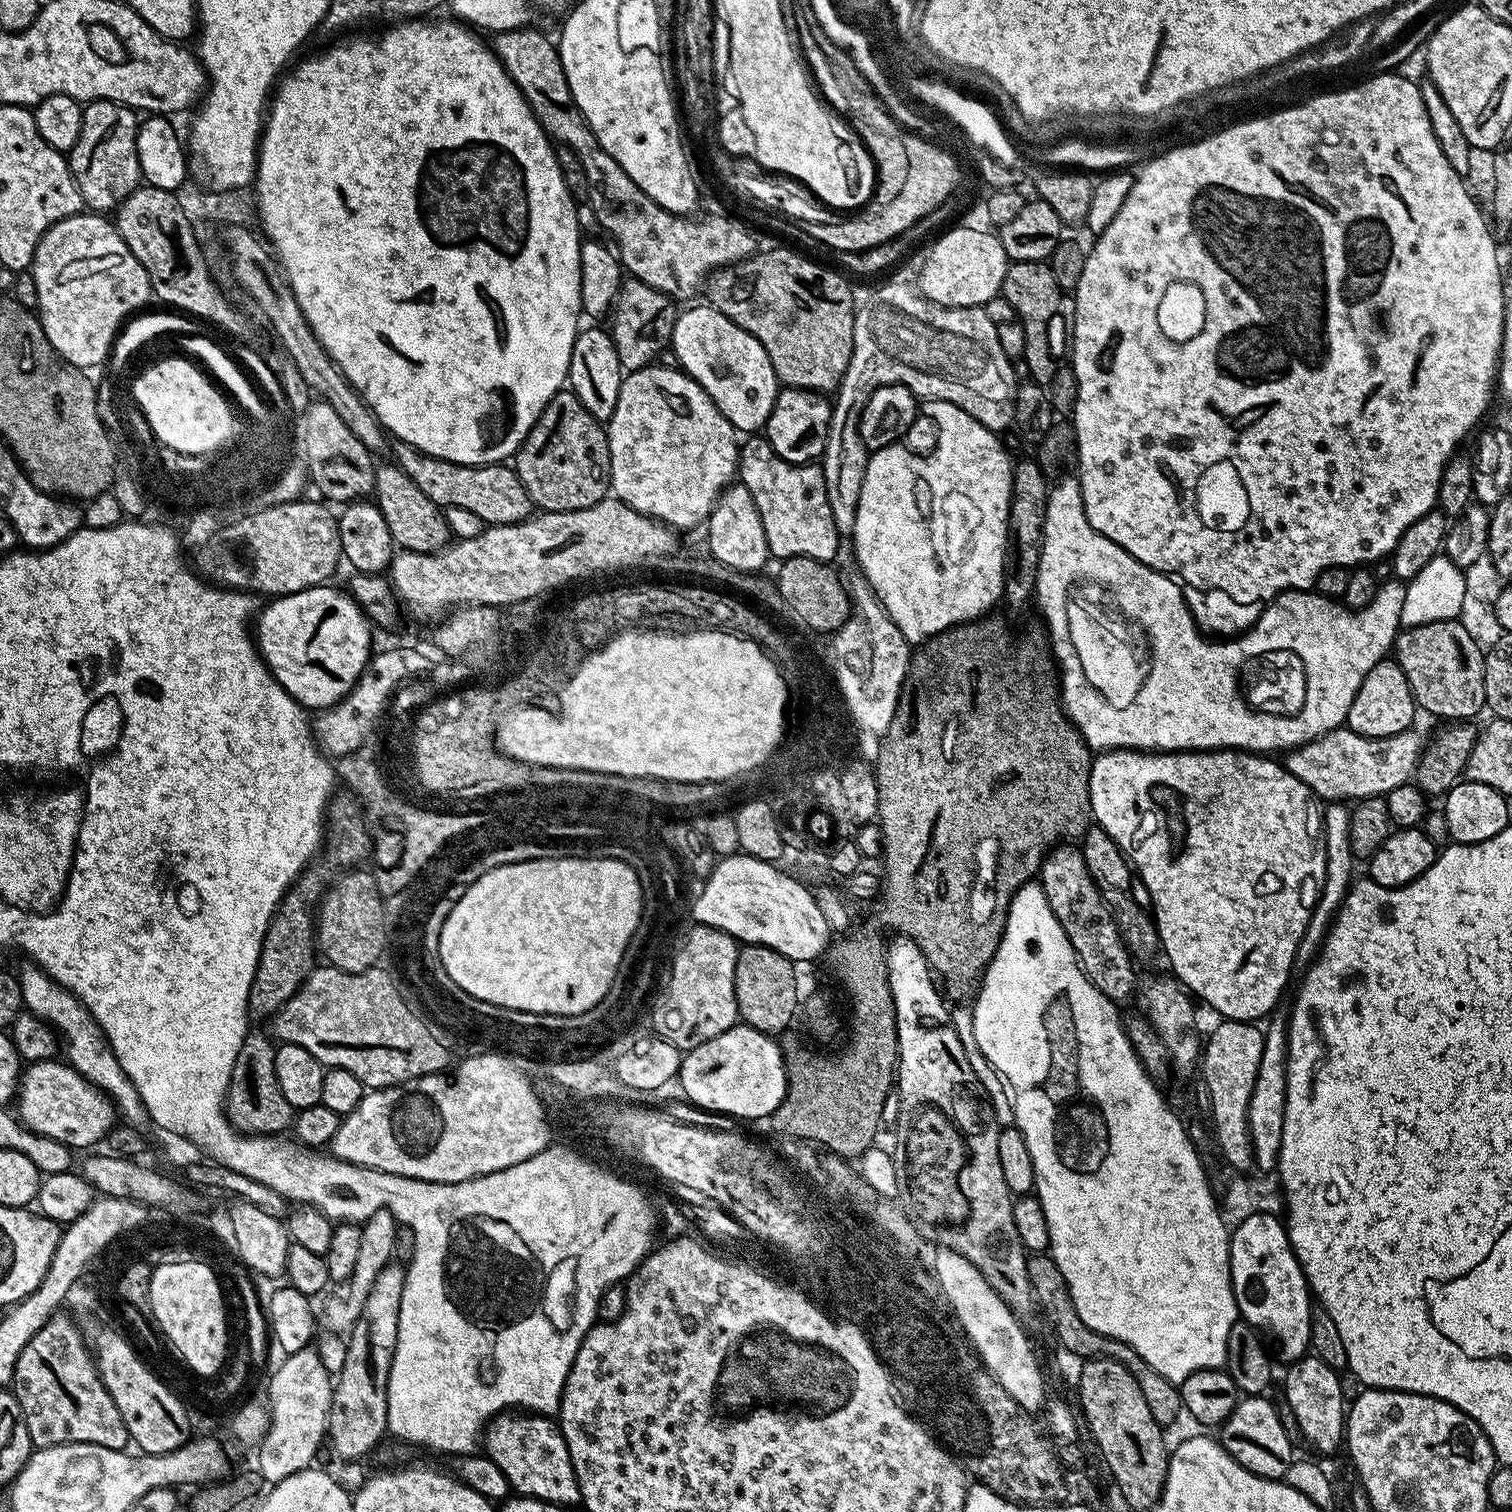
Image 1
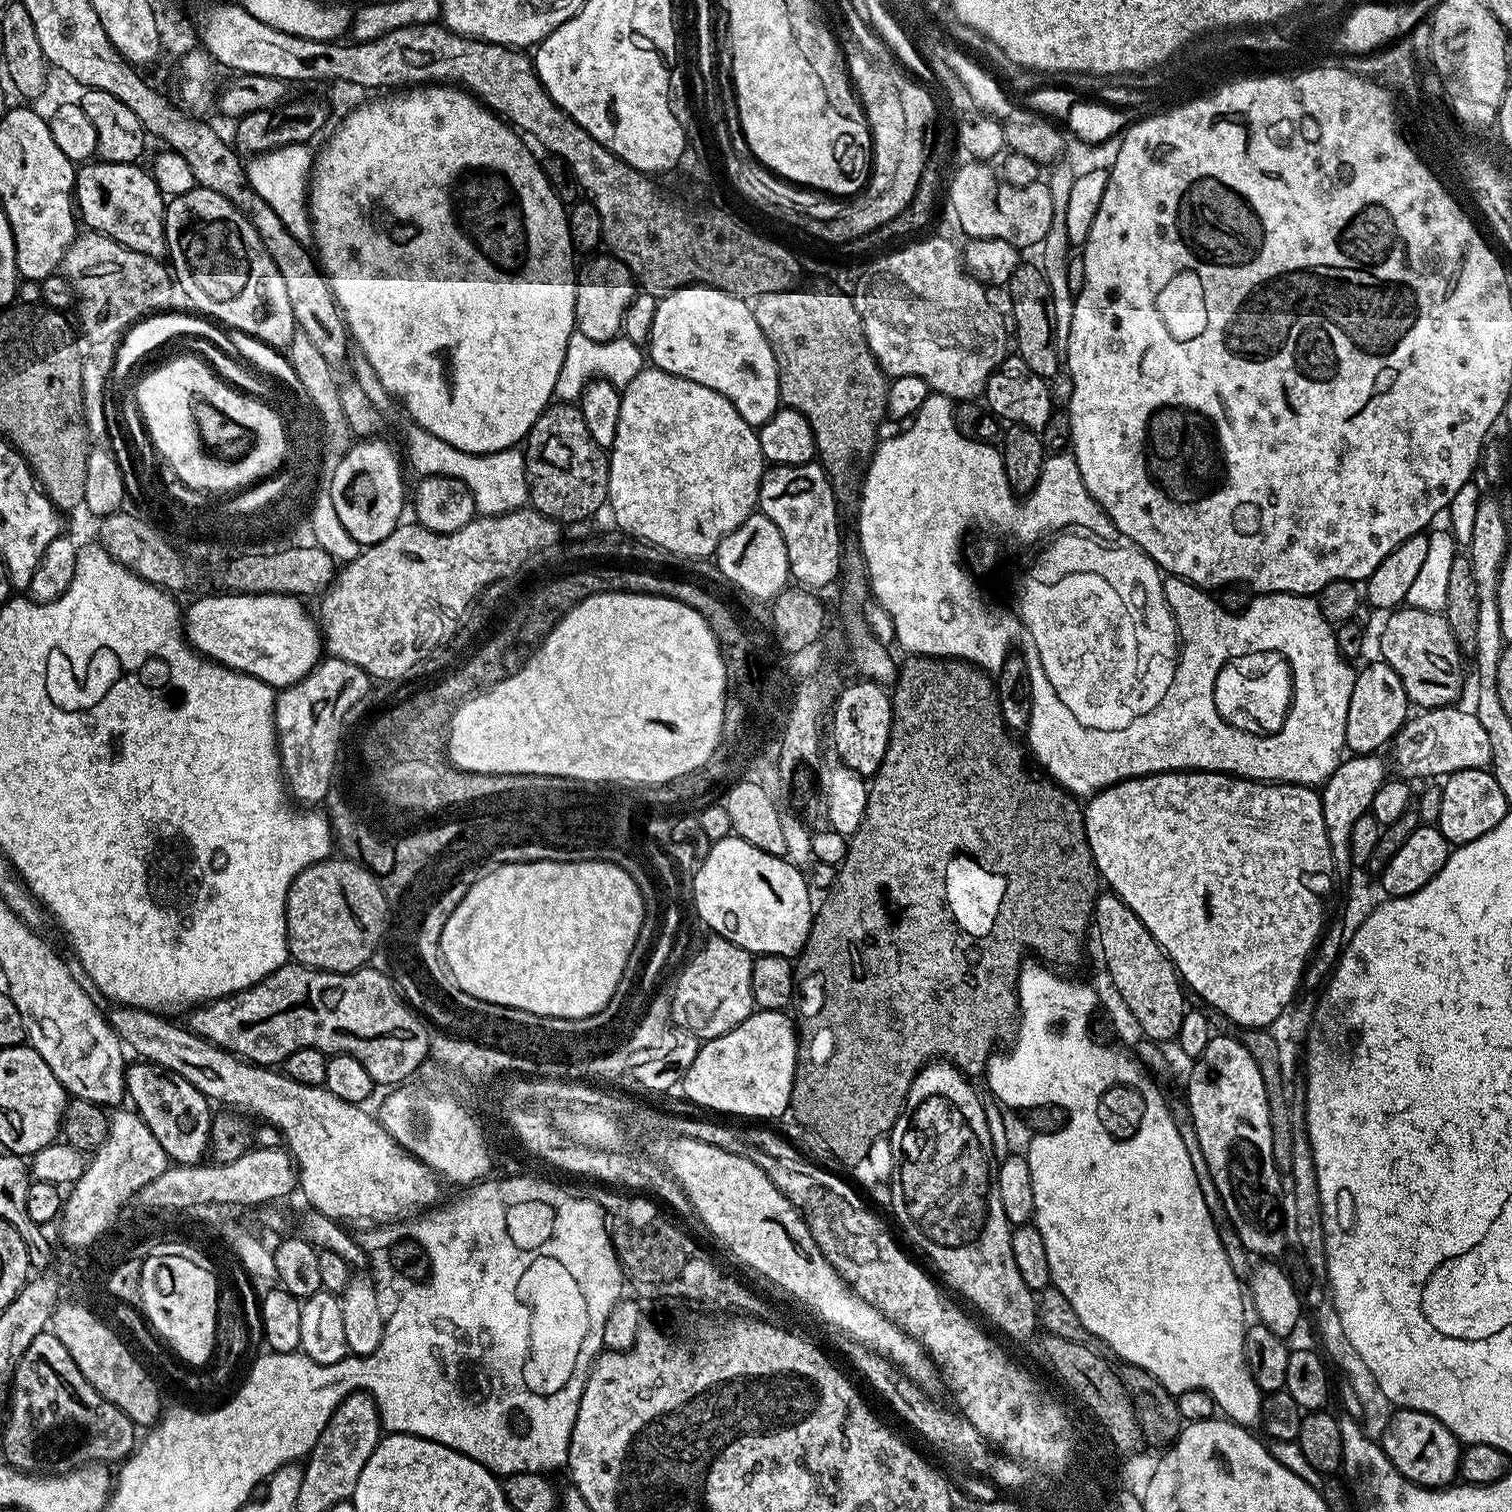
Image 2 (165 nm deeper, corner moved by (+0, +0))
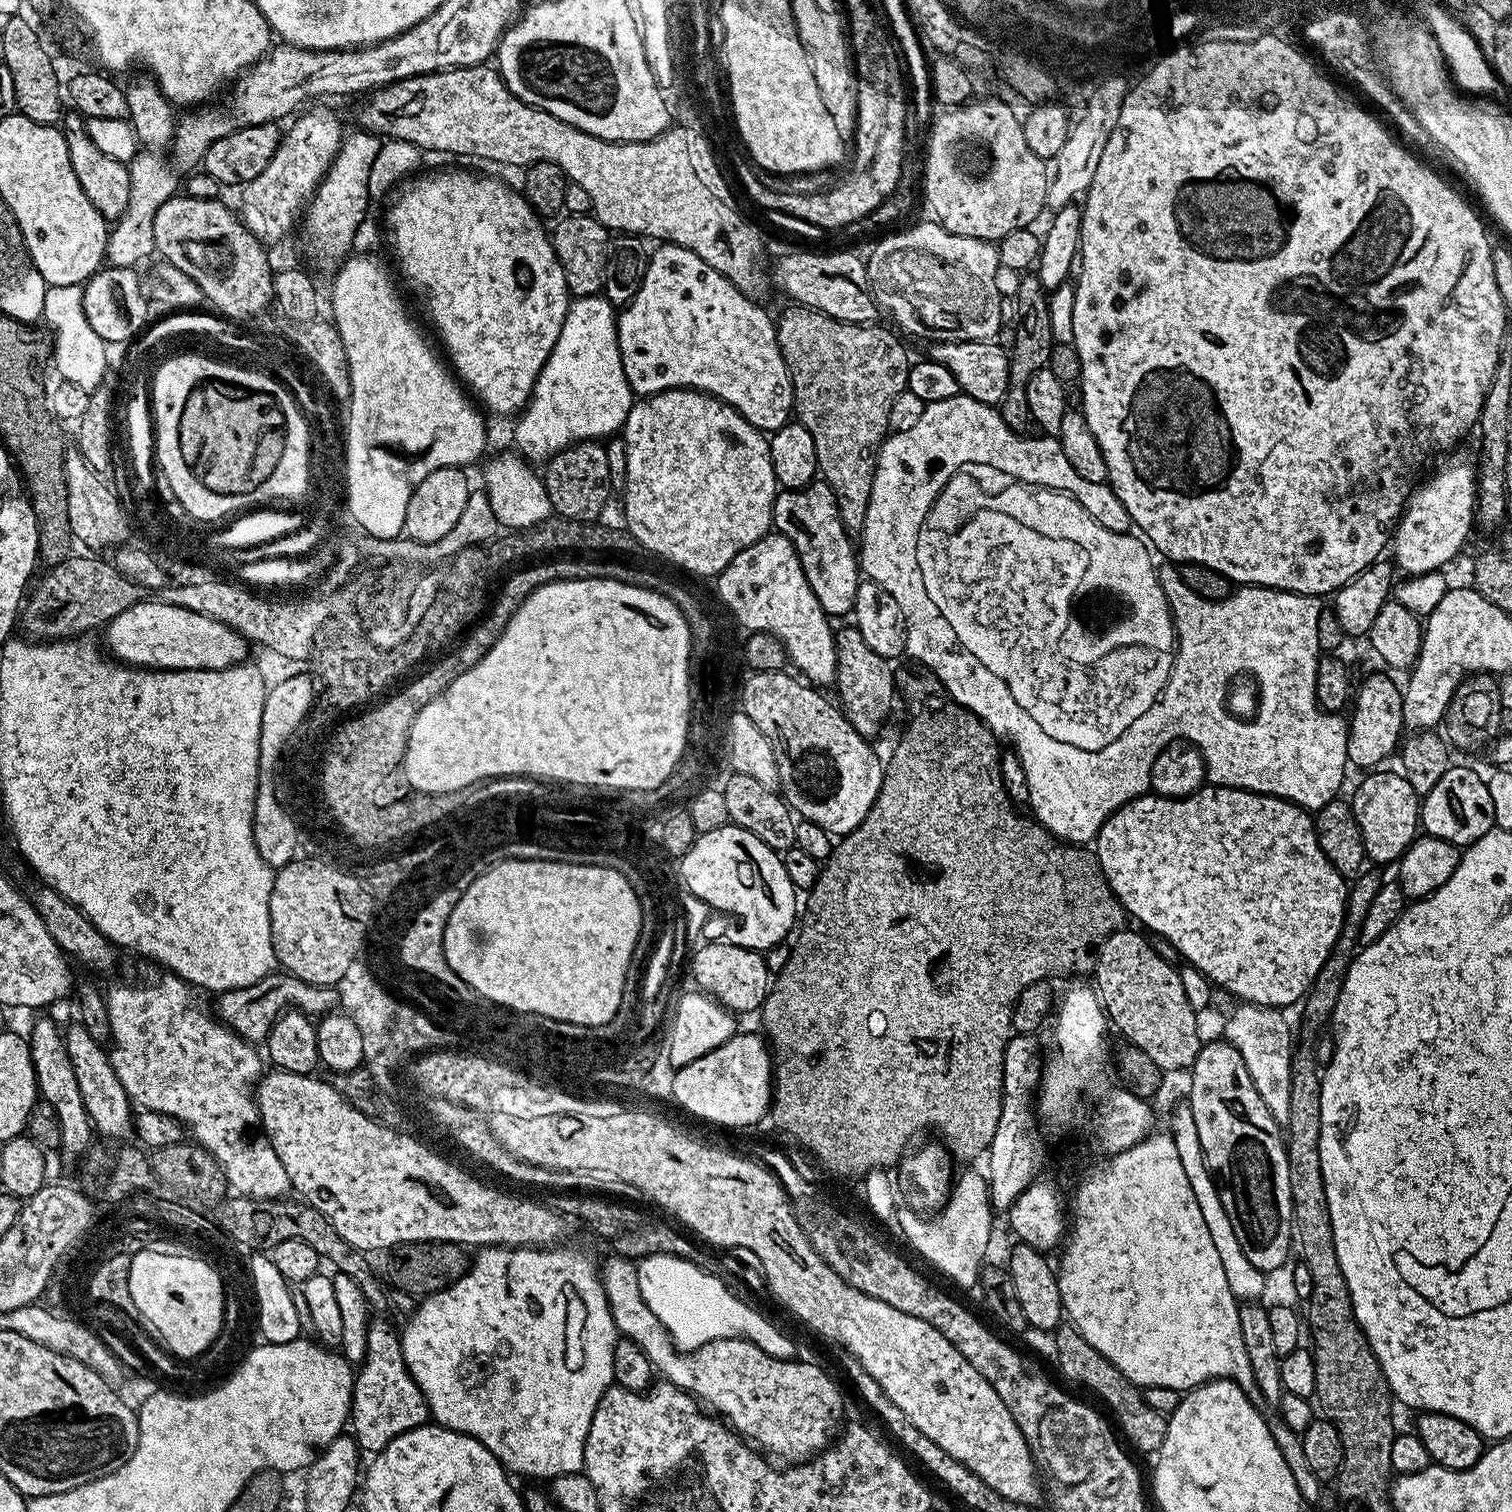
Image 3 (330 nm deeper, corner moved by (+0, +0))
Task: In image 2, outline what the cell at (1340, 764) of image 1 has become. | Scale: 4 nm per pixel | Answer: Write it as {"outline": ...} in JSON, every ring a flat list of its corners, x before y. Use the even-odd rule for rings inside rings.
{"outline":[[1444,705,1423,709,1416,715,1405,721,1394,740,1399,746,1398,758,1406,762,1408,775,1449,776,1462,769,1487,769,1491,765,1490,741,1473,711]]}

